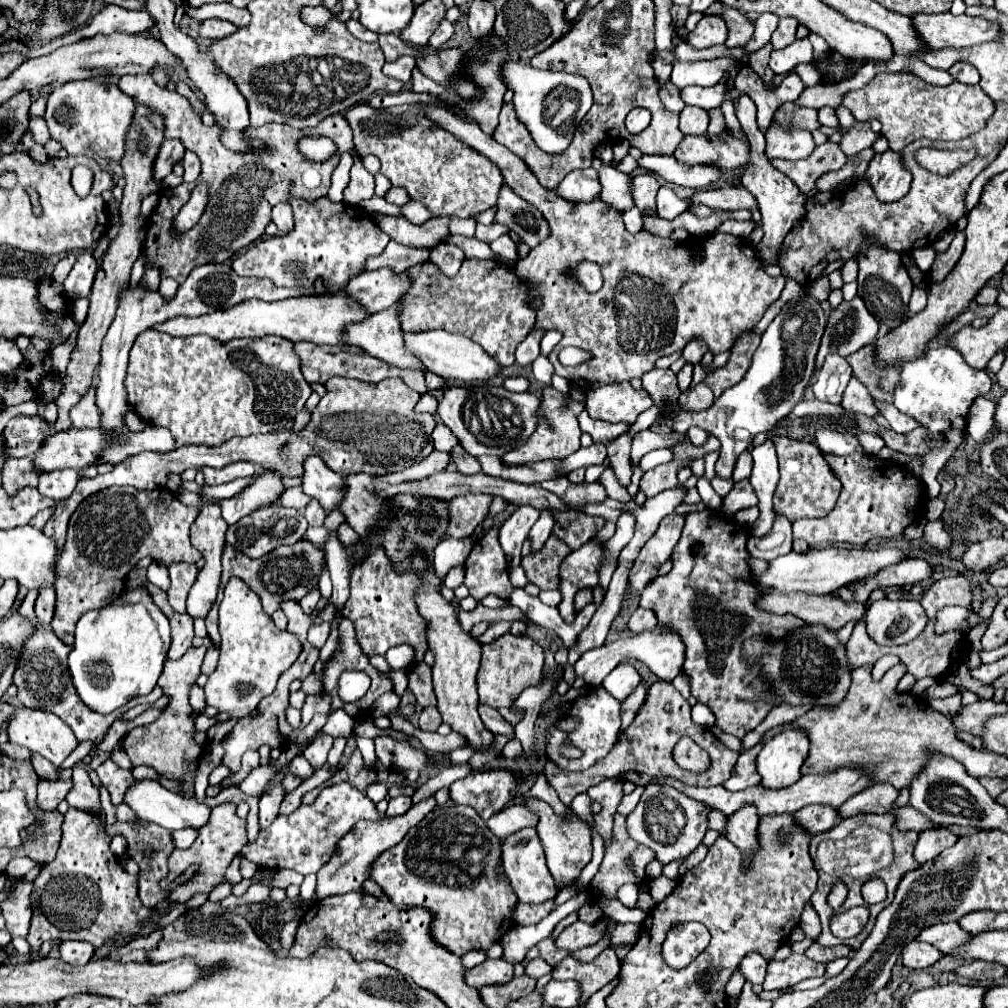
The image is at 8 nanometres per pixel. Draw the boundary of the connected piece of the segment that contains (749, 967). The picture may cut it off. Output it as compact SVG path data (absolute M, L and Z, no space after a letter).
M753 952L753 954L747 954L743 960L741 960L741 972L747 980L751 980L751 984L763 984L765 980L765 970L767 970L767 960L761 958L761 954Z

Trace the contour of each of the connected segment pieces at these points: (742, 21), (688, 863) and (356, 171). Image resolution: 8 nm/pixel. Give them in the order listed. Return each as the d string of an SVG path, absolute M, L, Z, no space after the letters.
M723 8L717 16L721 16L727 24L727 40L725 40L725 46L733 48L733 46L745 46L749 42L749 38L753 36L753 26L749 24L747 16L741 14L739 10L735 8Z
M701 844L701 846L679 866L679 880L685 876L685 872L689 872L693 866L697 866L697 864L707 856L707 852L709 852L709 848L707 848L705 844Z
M357 154L357 158L353 158L353 166L351 166L351 182L345 190L345 202L347 204L357 204L365 198L373 196L373 174L369 174L363 168L361 156Z

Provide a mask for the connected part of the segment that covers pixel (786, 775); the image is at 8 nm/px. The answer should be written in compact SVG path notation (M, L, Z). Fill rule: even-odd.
M787 730L763 744L757 756L757 774L767 790L781 790L801 778L801 764L809 750L809 738L801 730Z

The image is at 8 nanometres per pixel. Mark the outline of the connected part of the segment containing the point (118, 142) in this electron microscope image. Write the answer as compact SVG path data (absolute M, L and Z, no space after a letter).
M81 80L67 82L49 94L45 122L49 126L51 138L57 140L69 156L87 154L91 150L101 158L119 162L125 154L125 138L133 122L133 114L133 98L123 94L117 86L107 86L97 80Z

